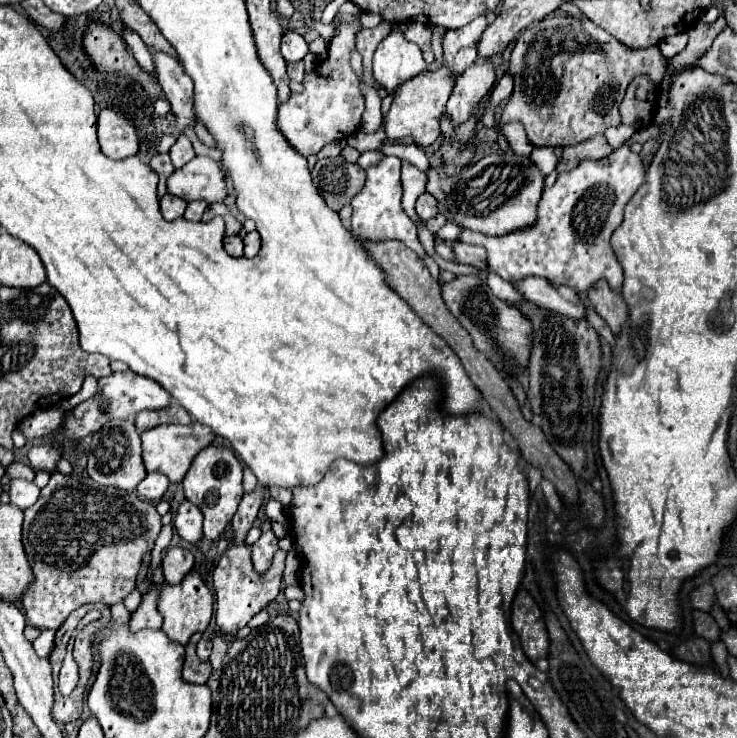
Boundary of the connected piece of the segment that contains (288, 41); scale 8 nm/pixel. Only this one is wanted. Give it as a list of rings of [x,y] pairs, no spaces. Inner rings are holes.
[[[286,31],[282,37],[282,55],[288,63],[298,63],[308,53],[308,43],[296,31]]]

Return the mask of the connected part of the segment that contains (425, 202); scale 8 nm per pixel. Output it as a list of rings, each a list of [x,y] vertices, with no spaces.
[[[430,193],[420,195],[420,199],[416,201],[416,213],[422,221],[428,221],[432,217],[438,215],[438,207],[436,207],[436,199]]]

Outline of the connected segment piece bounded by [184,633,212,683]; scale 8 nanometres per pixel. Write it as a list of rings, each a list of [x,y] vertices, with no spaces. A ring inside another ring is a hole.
[[[196,633],[190,643],[186,645],[186,661],[184,661],[184,679],[190,683],[206,683],[210,673],[212,673],[212,665],[208,661],[200,661],[196,655],[196,643],[200,641],[200,635]]]

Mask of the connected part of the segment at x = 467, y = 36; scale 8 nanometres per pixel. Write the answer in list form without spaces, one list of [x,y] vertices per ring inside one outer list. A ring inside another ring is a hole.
[[[478,17],[472,23],[448,31],[442,45],[444,45],[444,65],[454,73],[454,77],[460,77],[468,65],[474,65],[478,55],[476,55],[476,41],[486,29],[486,19]]]

